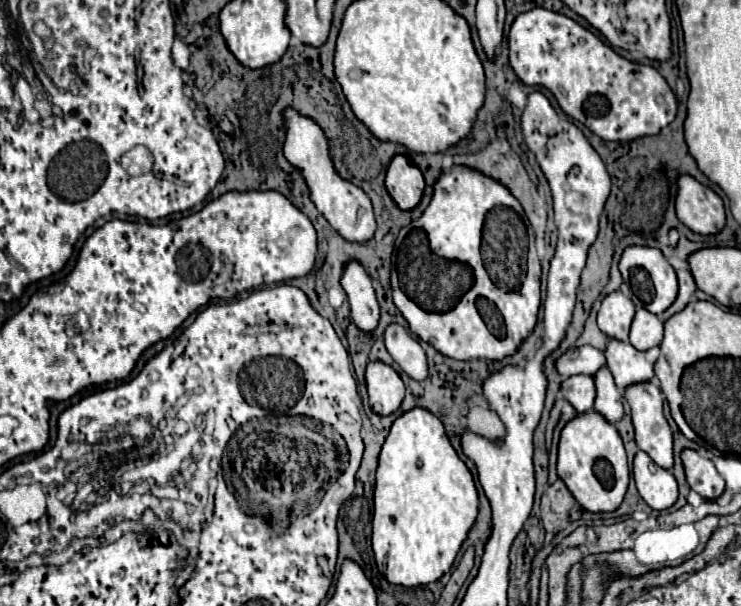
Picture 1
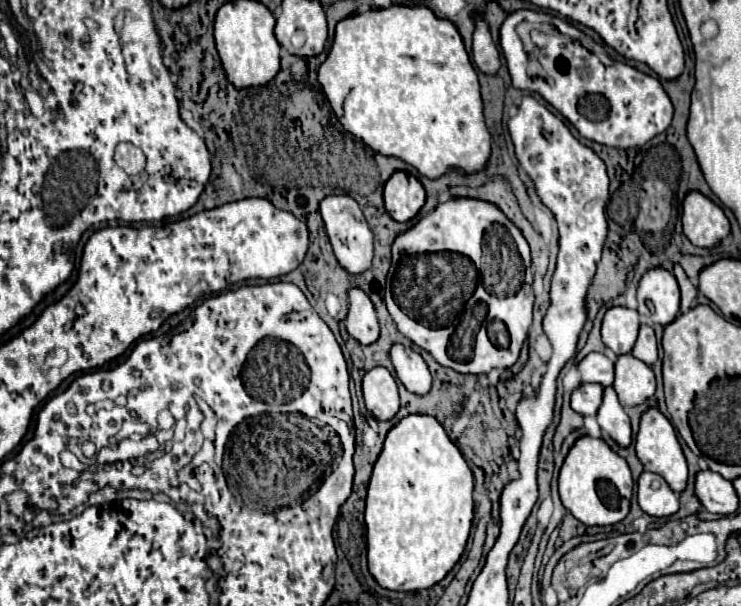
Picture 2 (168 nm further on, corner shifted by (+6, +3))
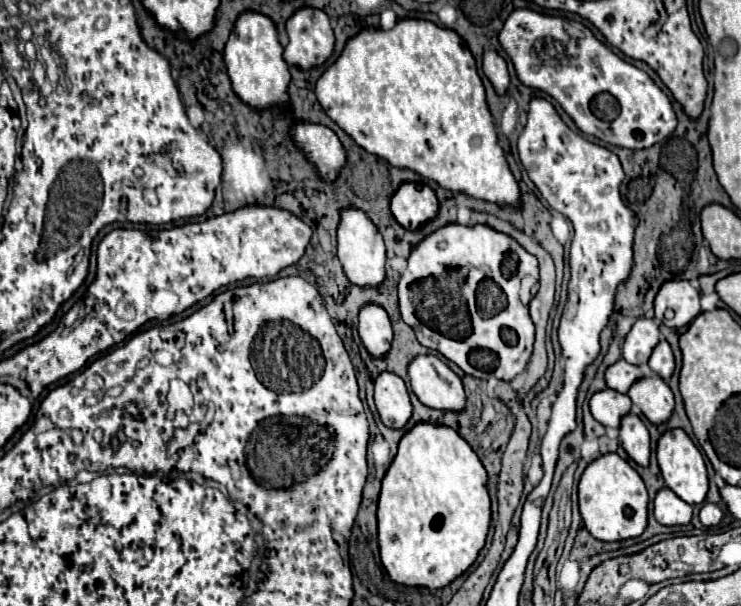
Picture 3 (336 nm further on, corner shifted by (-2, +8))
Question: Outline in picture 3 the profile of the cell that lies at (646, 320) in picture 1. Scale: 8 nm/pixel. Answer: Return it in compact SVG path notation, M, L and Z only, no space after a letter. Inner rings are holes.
M661 340L657 344L657 350L653 350L651 358L649 358L649 368L663 380L669 380L675 372L675 358L671 352L671 346L667 344L667 340Z

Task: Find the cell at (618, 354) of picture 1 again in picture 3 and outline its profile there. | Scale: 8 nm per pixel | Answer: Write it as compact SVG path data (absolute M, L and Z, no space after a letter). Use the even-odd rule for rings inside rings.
M641 378L641 382L635 382L631 386L627 396L633 400L635 406L639 406L639 410L651 424L665 424L673 416L675 398L663 378Z

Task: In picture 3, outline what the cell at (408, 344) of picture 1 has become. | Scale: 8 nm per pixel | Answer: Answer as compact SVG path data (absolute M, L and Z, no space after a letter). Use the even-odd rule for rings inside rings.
M417 356L409 364L411 390L427 408L463 412L467 398L461 378L437 356Z

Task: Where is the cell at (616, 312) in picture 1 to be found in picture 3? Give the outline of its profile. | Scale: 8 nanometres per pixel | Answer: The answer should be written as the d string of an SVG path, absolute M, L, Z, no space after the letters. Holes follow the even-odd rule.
M639 318L625 338L623 358L635 366L647 364L653 348L659 344L659 340L661 340L661 334L659 334L659 326L655 324L655 320Z

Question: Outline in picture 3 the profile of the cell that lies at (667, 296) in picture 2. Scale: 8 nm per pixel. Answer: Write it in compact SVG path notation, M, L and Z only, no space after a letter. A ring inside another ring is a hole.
M671 280L665 282L655 298L655 318L669 328L683 328L687 326L697 314L701 312L699 306L699 290L687 280ZM667 308L675 310L673 320L665 320L663 314Z

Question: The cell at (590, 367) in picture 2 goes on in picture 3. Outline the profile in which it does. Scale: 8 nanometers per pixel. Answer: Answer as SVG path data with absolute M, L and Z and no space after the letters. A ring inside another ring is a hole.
M619 360L615 362L607 372L605 372L605 380L607 380L607 386L621 392L621 394L627 394L629 388L641 380L645 374L639 366L633 366L625 360Z

